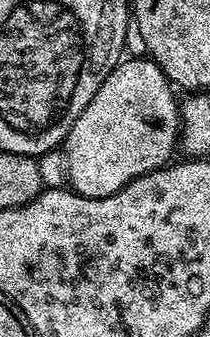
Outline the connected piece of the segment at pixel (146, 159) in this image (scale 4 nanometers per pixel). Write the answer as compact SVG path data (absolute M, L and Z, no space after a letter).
M130 57L119 61L118 66L106 76L104 83L100 83L100 91L96 91L96 95L92 95L92 103L88 103L88 107L84 107L84 111L80 111L76 123L72 123L72 129L68 131L66 136L64 158L69 188L82 197L107 197L116 191L120 191L136 178L143 177L146 173L163 169L166 165L171 164L173 157L170 156L173 155L174 149L176 153L176 146L180 141L180 101L177 96L174 98L174 93L176 94L175 86L171 85L170 80L166 78L166 72L155 61L146 57Z

